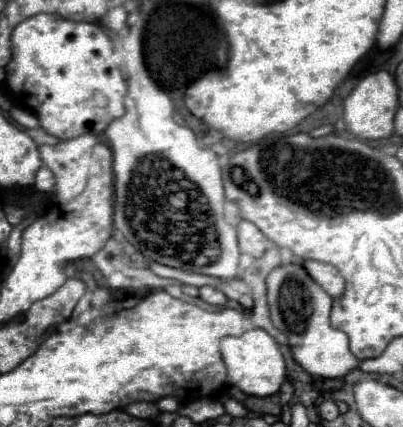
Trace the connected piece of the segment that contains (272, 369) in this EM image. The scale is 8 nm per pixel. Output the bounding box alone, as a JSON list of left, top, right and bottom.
[221,329,285,397]

